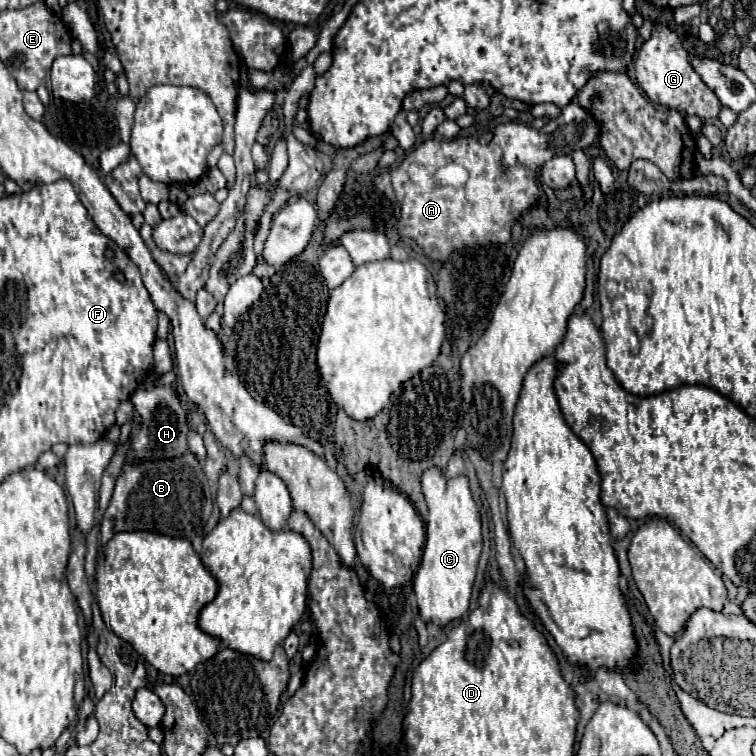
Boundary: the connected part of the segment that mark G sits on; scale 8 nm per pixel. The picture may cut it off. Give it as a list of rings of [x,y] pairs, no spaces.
[[[666,26],[654,28],[650,40],[642,44],[634,66],[636,66],[636,82],[646,92],[650,102],[666,106],[666,108],[674,108],[684,118],[686,116],[700,116],[702,120],[718,118],[718,112],[722,106],[720,100],[694,72],[688,52],[682,48],[678,36],[670,28]]]

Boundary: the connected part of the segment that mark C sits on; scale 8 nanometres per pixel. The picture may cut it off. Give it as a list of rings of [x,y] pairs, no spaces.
[[[432,466],[422,474],[422,494],[428,506],[426,546],[420,568],[414,576],[414,594],[424,622],[444,626],[466,614],[472,584],[482,552],[480,510],[472,498],[466,474],[448,478],[440,468]]]

